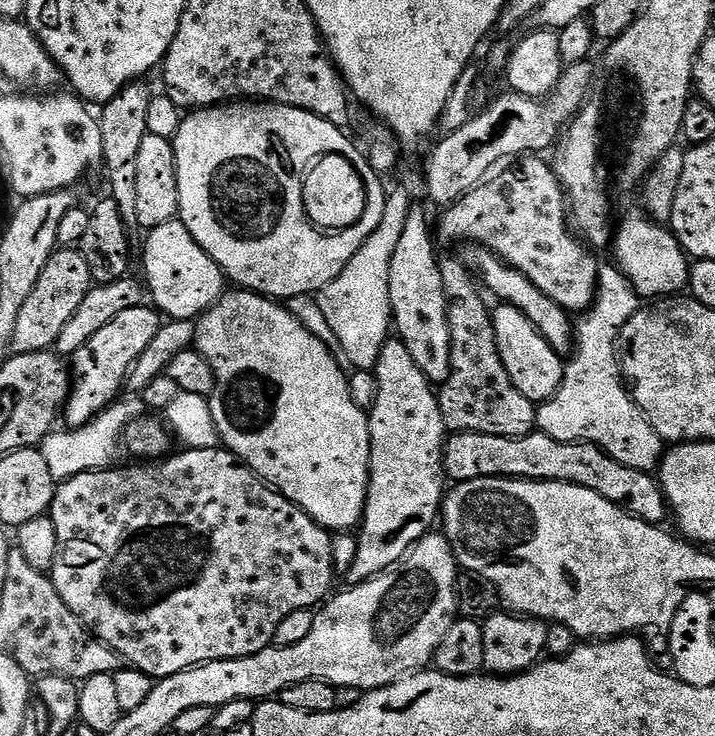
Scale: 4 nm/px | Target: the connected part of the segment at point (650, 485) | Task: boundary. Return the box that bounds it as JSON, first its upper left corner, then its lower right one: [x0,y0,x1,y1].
[444,430,666,525]

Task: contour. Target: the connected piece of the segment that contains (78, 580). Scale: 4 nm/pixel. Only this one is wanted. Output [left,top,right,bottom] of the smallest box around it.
[50,446,334,680]

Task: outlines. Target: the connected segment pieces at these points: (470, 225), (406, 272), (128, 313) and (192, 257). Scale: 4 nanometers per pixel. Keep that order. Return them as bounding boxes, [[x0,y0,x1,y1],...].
[[440,158,601,314],[390,216,452,382],[66,306,161,429],[144,219,226,321]]

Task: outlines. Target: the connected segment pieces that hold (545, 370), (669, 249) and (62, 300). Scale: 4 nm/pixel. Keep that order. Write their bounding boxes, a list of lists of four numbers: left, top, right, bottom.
[[491,303,565,405],[614,215,690,298],[11,250,93,355]]

